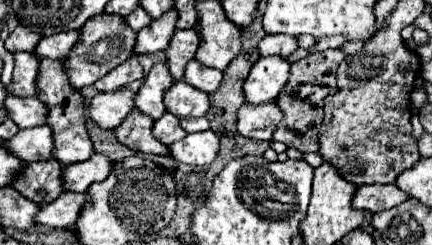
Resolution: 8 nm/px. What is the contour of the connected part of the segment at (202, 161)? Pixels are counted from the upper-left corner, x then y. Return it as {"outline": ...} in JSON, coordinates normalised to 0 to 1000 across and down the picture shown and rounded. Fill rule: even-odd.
{"outline":[[[481,527],[468,543],[444,543],[431,551],[426,567],[398,584],[394,633],[412,657],[412,665],[431,665],[431,673],[486,673],[505,624],[509,600],[509,567]]]}

